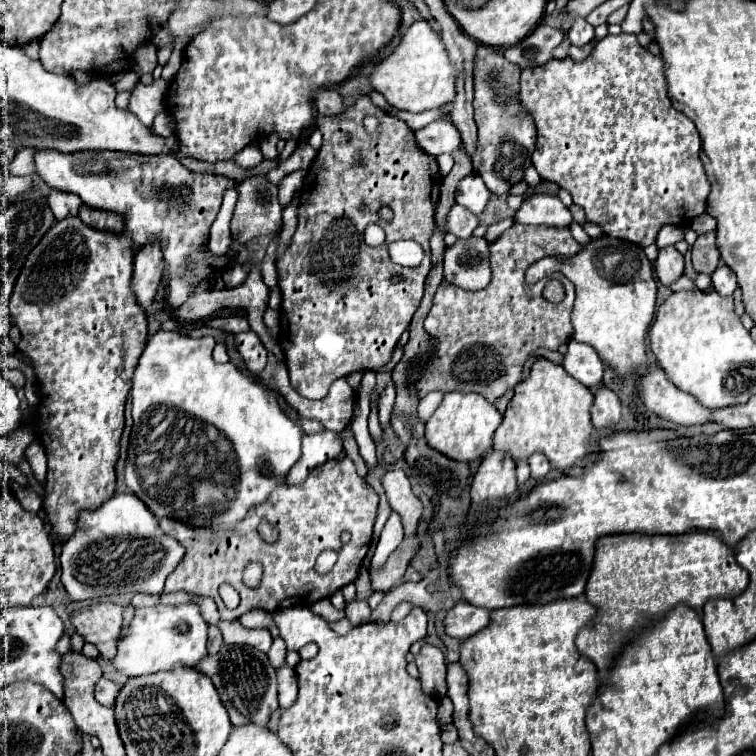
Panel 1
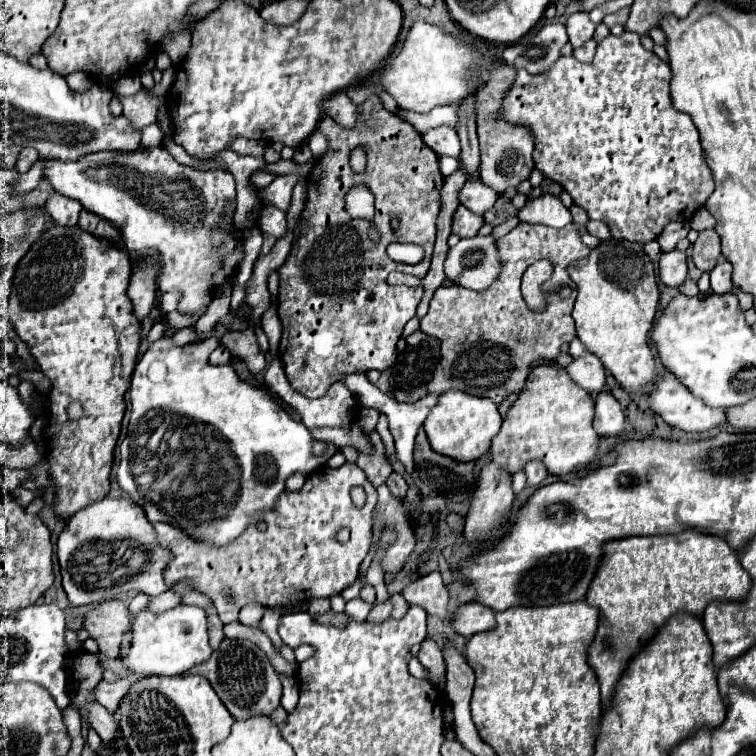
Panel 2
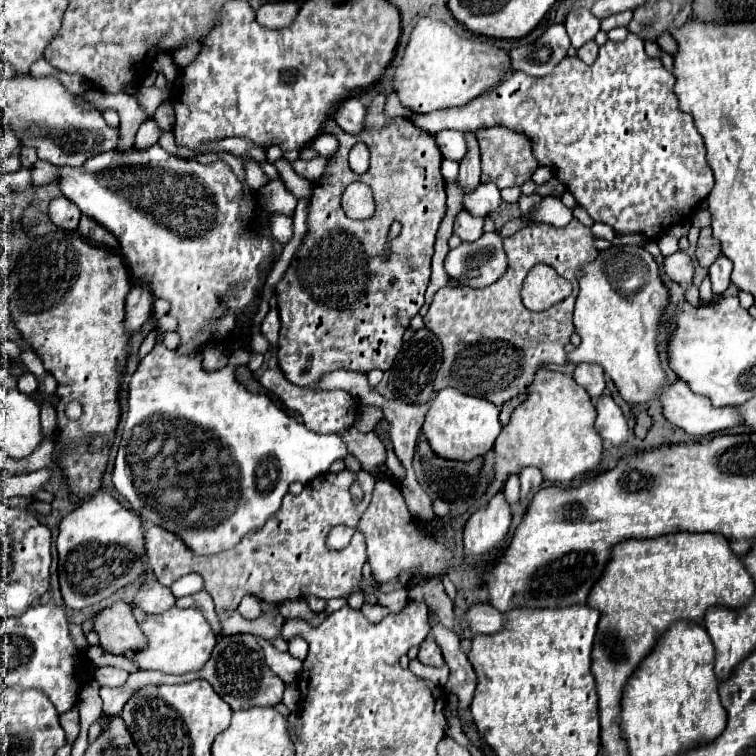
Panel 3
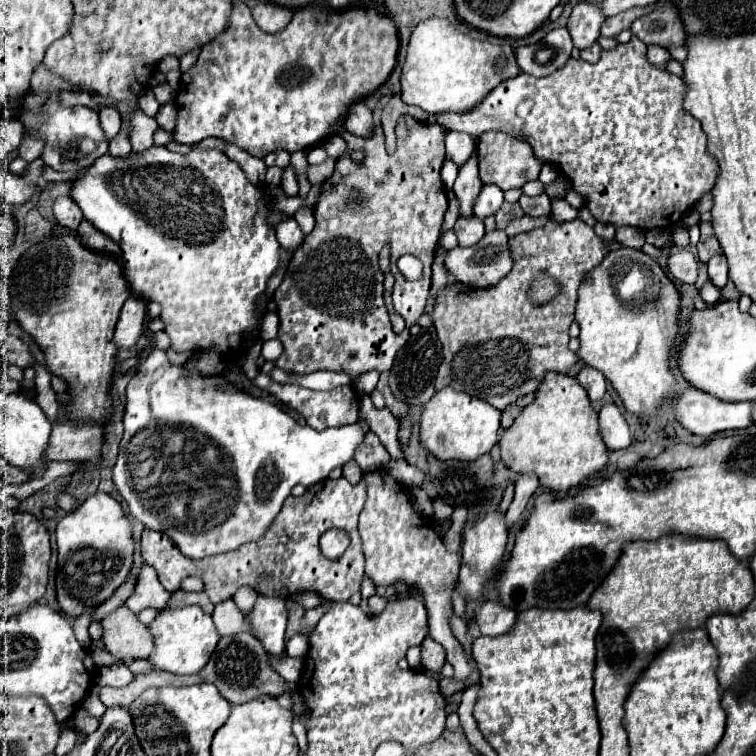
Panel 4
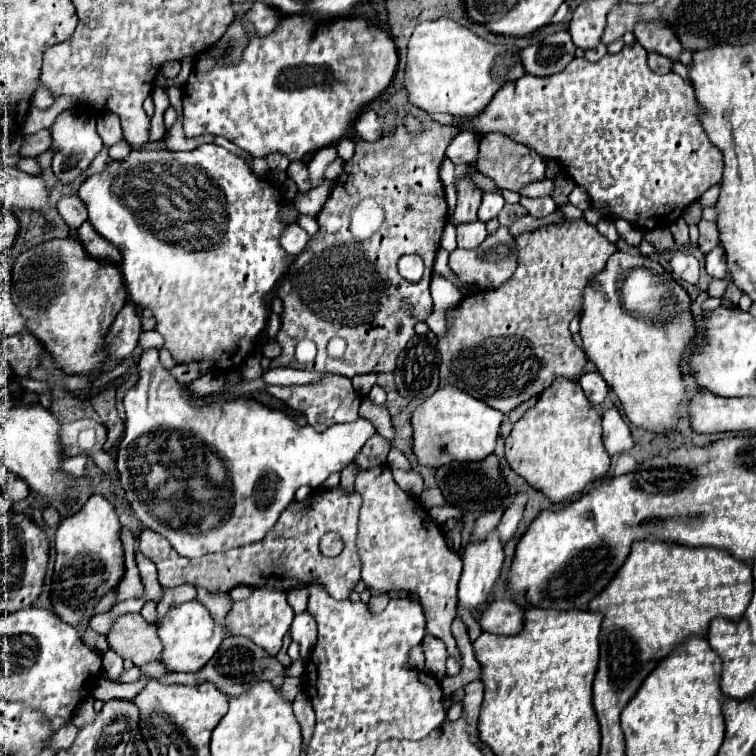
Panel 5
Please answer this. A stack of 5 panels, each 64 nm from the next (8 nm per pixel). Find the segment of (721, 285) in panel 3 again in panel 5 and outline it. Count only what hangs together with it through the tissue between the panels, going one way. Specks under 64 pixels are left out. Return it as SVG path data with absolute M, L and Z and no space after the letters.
M720 244L706 254L706 272L712 278L724 278L724 274L726 274L726 254L724 254Z

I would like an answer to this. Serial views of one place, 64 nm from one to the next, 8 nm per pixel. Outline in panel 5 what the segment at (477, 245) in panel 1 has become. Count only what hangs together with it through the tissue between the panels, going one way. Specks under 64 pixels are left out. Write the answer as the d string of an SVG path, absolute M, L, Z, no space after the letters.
M500 228L498 232L490 234L482 246L478 246L476 250L460 250L456 248L450 254L452 260L452 272L456 272L456 276L464 282L464 284L476 284L484 290L488 288L496 288L502 286L504 282L508 282L508 278L512 278L512 274L516 272L518 266L518 254L516 254L516 240L510 234L508 228Z

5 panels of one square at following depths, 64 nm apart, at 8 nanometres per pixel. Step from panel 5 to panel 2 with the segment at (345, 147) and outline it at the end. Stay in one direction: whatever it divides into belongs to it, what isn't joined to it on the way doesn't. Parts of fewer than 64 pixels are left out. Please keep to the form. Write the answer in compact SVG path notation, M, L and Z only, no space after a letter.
M316 130L316 132L310 136L308 146L310 146L314 158L320 158L320 156L324 156L324 150L330 146L330 142L328 142L328 138L324 138L324 136Z

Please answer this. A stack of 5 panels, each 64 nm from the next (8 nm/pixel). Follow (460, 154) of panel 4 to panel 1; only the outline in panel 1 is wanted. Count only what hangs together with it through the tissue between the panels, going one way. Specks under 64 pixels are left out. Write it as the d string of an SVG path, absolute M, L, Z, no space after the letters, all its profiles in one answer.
M448 120L432 122L422 130L416 130L414 136L418 146L432 156L452 154L460 148L460 134Z

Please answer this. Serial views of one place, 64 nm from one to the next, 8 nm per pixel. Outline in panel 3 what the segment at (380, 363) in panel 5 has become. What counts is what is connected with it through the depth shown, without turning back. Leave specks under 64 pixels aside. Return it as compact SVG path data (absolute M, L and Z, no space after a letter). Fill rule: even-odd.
M376 96L368 106L366 128L358 136L340 130L332 118L324 124L324 132L334 134L340 148L330 158L326 174L314 182L308 212L308 234L296 250L284 278L276 286L278 314L282 322L278 338L278 366L292 384L304 388L312 386L324 372L332 370L356 370L364 374L372 368L388 370L402 348L404 332L408 330L410 320L424 304L434 240L446 210L446 182L440 174L440 164L444 158L436 146L434 134L420 130L410 118L386 118L382 108L384 96ZM358 142L364 142L370 150L370 168L366 174L356 174L348 166L348 152ZM352 182L364 182L374 190L376 212L368 220L352 220L340 206L340 198ZM396 220L402 224L402 230L390 242L390 258L384 260L382 254L388 230Z

